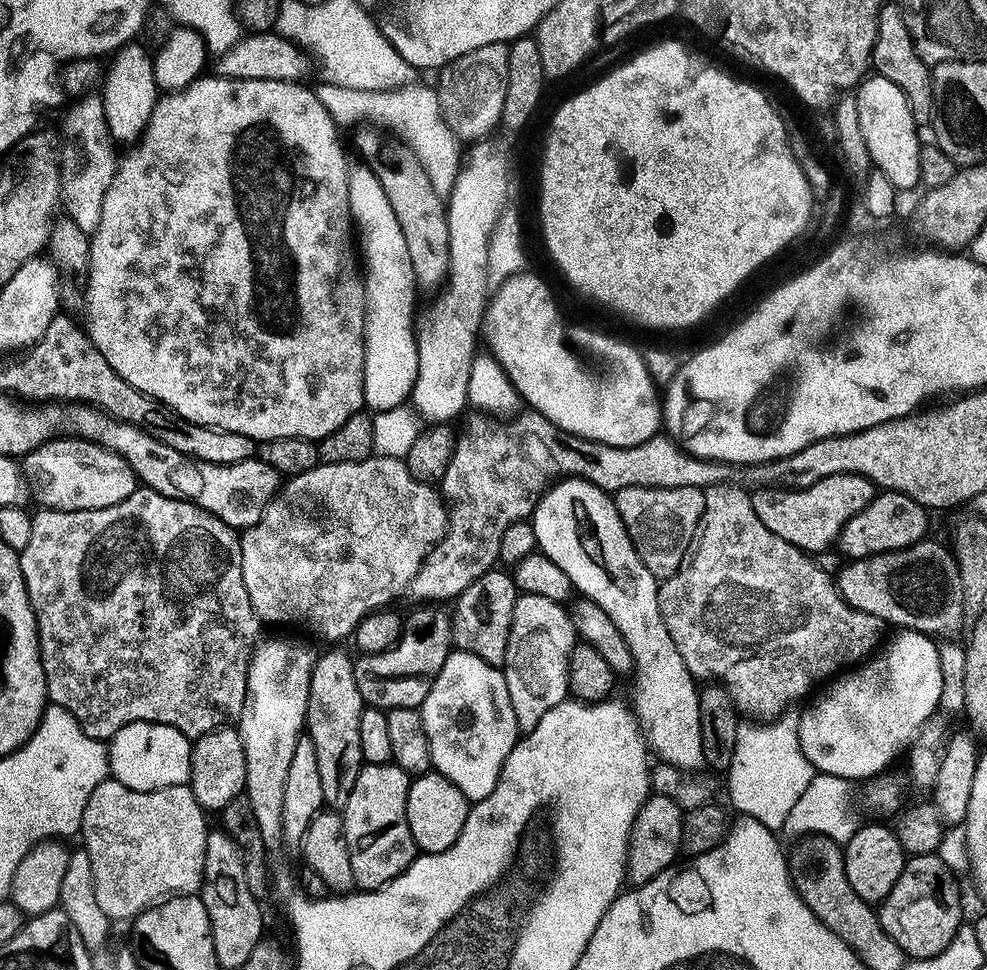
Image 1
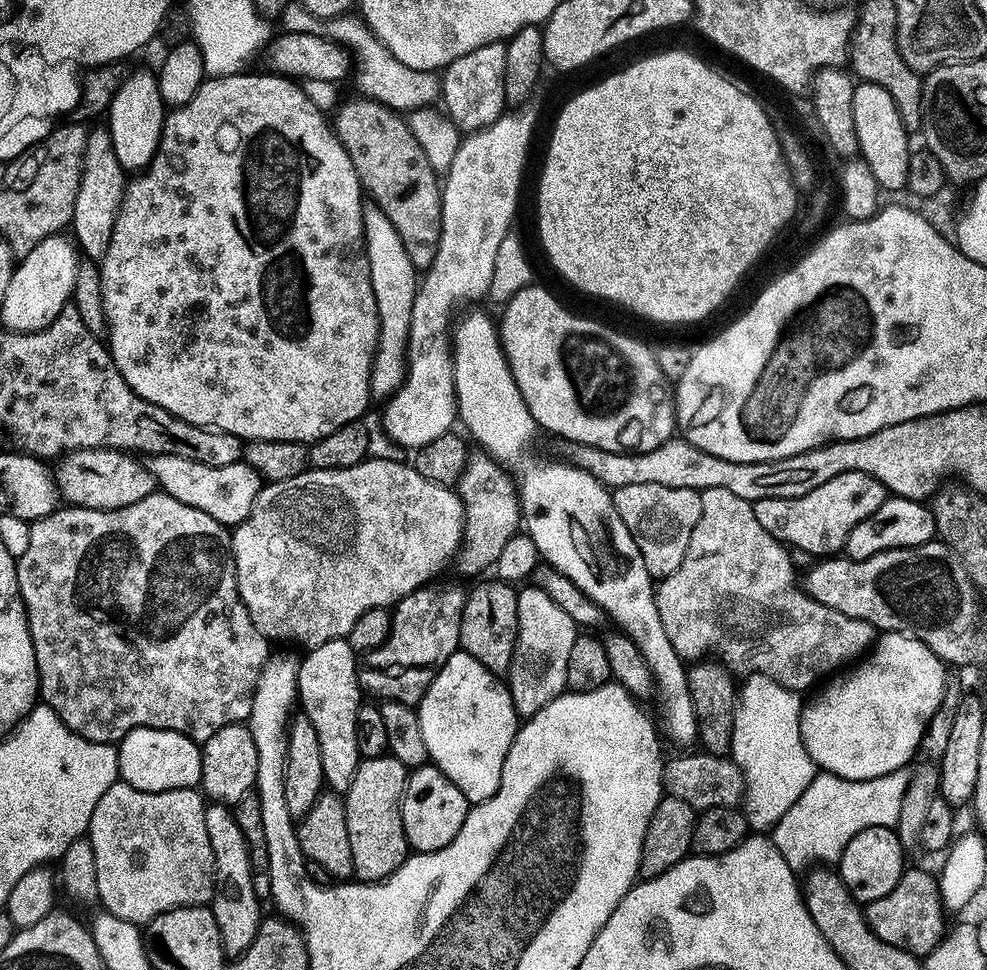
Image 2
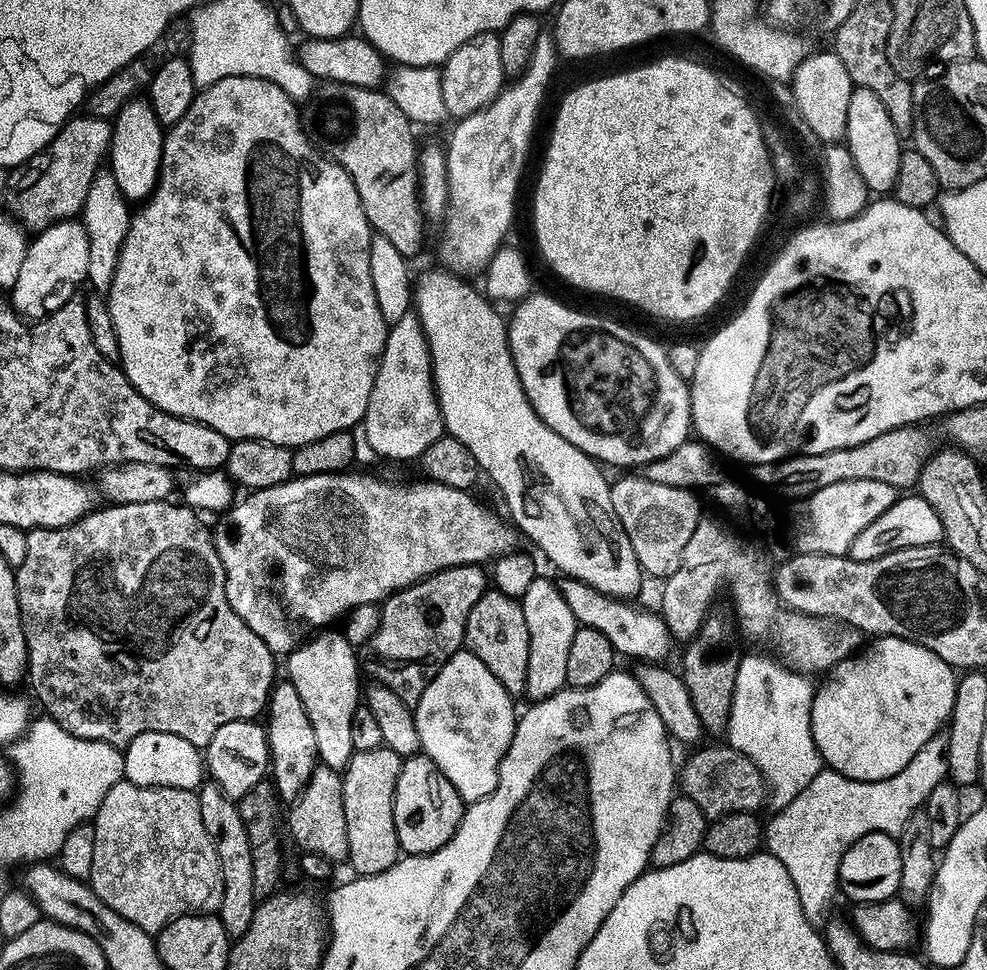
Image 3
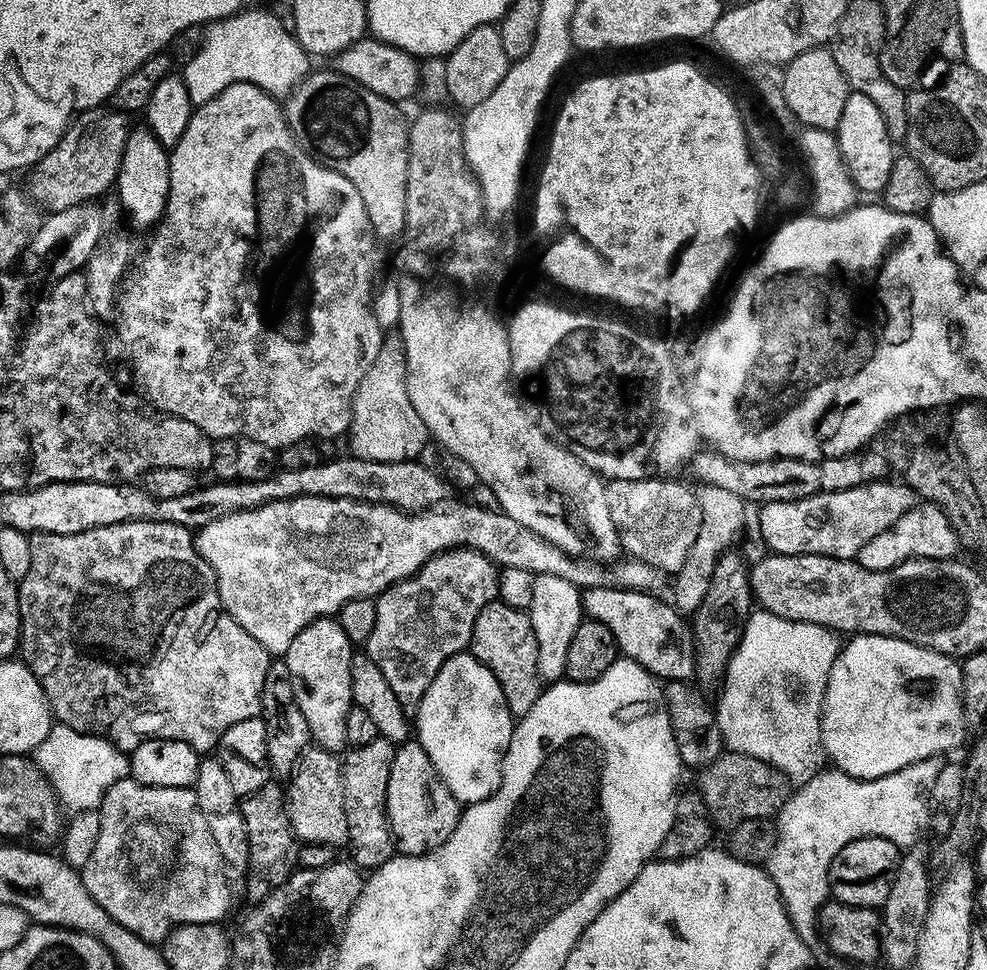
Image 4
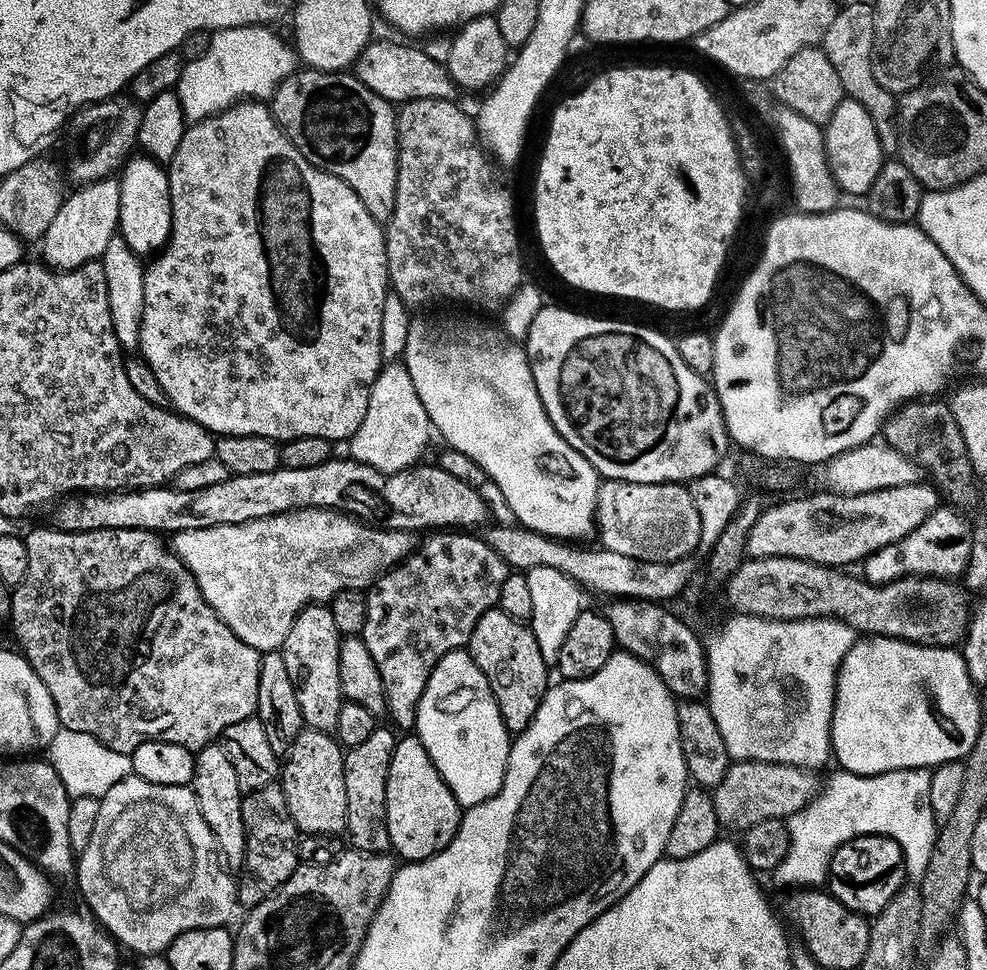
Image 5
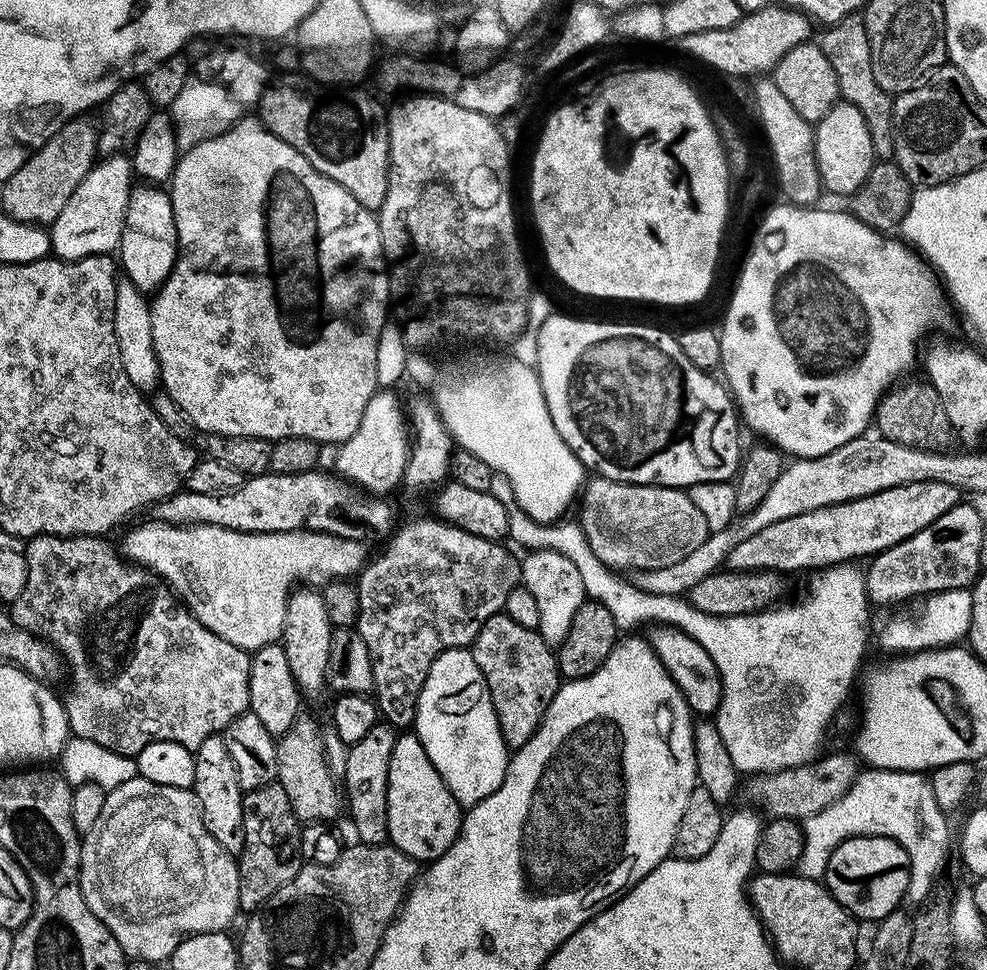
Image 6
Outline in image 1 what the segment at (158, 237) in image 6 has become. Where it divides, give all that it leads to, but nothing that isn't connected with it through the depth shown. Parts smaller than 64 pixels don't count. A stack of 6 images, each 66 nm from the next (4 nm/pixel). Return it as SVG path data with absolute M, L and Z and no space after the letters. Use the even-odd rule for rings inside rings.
M133 42L119 49L111 60L112 65L104 76L104 92L102 91L106 126L110 126L110 134L117 145L131 146L146 130L150 114L158 99L154 78L154 56L151 51L147 52L140 42Z

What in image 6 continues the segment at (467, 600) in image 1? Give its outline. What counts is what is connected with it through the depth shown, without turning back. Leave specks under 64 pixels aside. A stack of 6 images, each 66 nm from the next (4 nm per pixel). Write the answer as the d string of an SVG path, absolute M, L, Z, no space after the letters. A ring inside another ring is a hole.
M501 614L491 616L482 626L482 630L478 630L478 634L470 646L470 651L474 662L478 662L478 670L482 670L482 678L490 690L490 698L494 702L494 710L498 718L498 726L502 730L504 743L512 750L522 747L526 742L530 742L532 735L539 730L546 710L550 706L554 694L558 694L562 683L553 645L547 644L540 637L537 629L518 626L518 622L514 622L514 618Z

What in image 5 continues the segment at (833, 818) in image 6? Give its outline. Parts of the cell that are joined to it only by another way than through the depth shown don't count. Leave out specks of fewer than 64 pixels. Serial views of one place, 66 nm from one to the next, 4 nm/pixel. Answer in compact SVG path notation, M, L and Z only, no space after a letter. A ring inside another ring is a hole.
M899 768L877 776L859 776L853 772L836 770L825 784L823 781L822 787L808 805L793 816L787 817L790 850L786 850L786 858L782 858L782 862L777 866L774 879L782 887L796 890L808 890L813 886L823 885L828 879L828 863L838 846L859 836L889 836L891 840L898 842L898 846L904 852L907 871L924 873L927 863L931 860L938 831L934 810L930 810L931 777L931 771L926 768Z

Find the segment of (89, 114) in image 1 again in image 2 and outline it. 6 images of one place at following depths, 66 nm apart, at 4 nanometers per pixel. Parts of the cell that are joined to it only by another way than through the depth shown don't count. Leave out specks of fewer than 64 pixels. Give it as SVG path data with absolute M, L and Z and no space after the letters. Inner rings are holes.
M104 126L96 129L93 127L88 133L86 152L82 158L82 174L74 198L74 214L70 225L71 235L79 251L93 262L98 262L104 257L106 246L110 242L110 234L114 230L116 211L120 208L120 200L126 187L126 173L118 162L118 154L105 150L107 139L108 130Z

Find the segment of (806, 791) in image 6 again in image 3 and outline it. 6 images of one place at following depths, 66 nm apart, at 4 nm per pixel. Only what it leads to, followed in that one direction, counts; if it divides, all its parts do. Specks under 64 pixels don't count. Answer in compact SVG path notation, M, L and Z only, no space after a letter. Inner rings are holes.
M700 746L696 752L681 767L678 772L678 788L683 795L690 798L690 802L696 803L698 810L709 818L734 814L735 812L757 811L756 807L766 800L766 785L764 775L736 748L723 746L724 748L704 748Z

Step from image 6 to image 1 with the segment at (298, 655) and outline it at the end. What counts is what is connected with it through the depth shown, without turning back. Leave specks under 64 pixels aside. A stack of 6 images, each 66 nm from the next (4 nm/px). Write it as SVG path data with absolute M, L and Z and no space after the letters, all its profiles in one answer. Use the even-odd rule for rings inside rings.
M328 652L312 665L306 735L318 750L318 771L322 778L322 794L325 805L332 810L343 810L354 782L365 762L362 758L362 742L358 738L358 722L365 707L358 682L354 678L354 660L344 652Z

